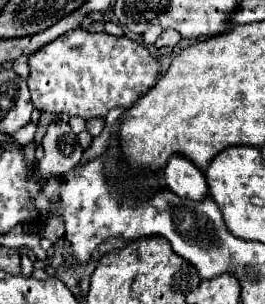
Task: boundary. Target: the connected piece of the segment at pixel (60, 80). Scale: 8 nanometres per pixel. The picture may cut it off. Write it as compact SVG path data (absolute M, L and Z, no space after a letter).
M72 29L46 47L30 55L28 89L32 103L42 113L68 113L92 119L106 117L110 109L128 109L154 87L162 63L144 45L130 41L128 37L112 37L106 33L88 33L84 29Z

